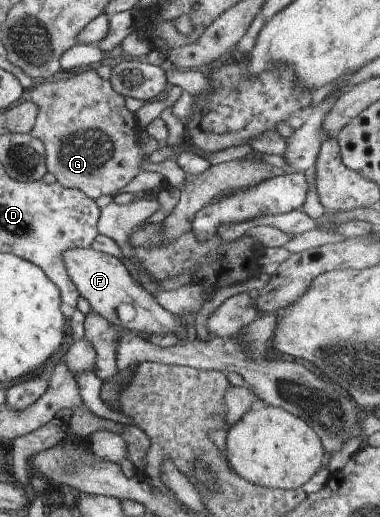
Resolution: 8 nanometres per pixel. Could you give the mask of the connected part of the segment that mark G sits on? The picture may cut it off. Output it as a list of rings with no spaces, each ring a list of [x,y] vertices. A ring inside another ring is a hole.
[[[95,70],[68,75],[66,79],[53,80],[51,83],[36,82],[29,101],[36,105],[36,117],[28,134],[42,141],[46,172],[52,174],[61,187],[78,189],[89,199],[96,200],[126,187],[141,171],[139,162],[146,155],[137,142],[139,126],[135,116],[126,109],[124,97],[116,93],[109,81],[99,77]]]

